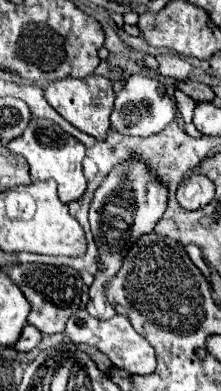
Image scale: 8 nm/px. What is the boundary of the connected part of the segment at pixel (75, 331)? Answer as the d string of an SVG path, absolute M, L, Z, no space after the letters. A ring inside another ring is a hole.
M80 308L68 318L66 336L74 344L88 344L88 346L94 346L94 348L102 350L112 360L112 364L116 368L120 368L128 374L152 374L156 370L154 348L148 344L148 340L144 340L132 328L132 324L128 324L128 320L124 320L124 316L116 314L110 320L98 320L98 318L92 318L84 308Z

